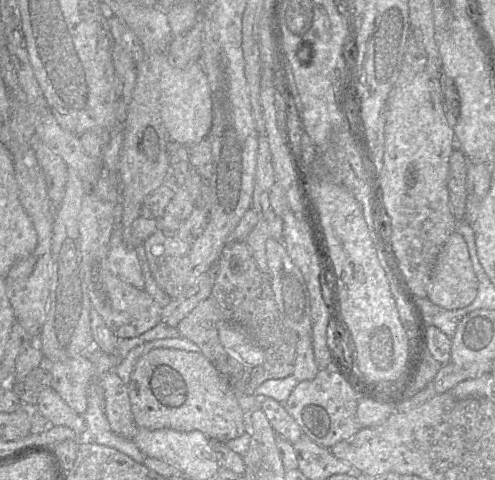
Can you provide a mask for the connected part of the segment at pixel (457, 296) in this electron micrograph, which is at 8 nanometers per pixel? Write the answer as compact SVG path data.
M453 232L442 246L428 284L427 298L444 310L461 309L471 304L478 290L467 244L463 236Z

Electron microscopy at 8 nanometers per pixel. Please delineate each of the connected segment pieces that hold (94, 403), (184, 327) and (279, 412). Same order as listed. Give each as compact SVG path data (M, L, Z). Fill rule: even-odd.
M98 380L90 383L87 397L87 409L83 414L86 423L86 439L114 448L138 463L143 464L146 456L132 439L115 434L105 414L105 393Z
M229 241L216 265L217 274L210 296L199 303L176 327L182 338L200 348L201 353L214 365L235 394L255 395L256 389L263 382L293 374L299 336L284 324L269 276L259 269L244 241ZM221 323L233 323L244 329L263 350L264 362L259 366L249 366L229 353L219 340L218 329Z
M261 398L260 408L266 415L276 435L294 444L302 437L302 430L287 412L283 403L279 403L273 398Z

